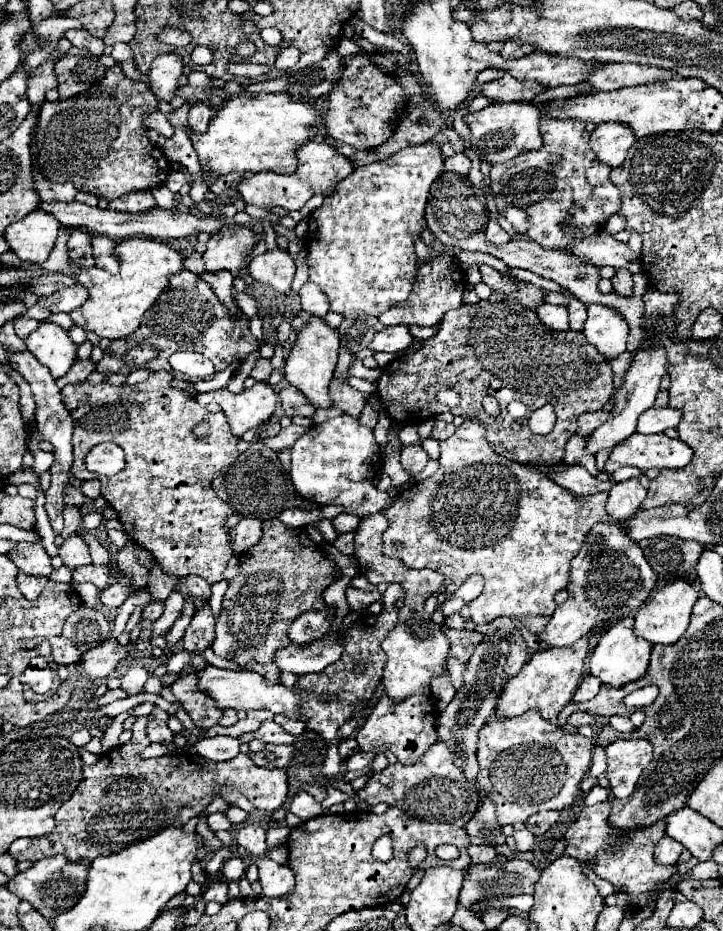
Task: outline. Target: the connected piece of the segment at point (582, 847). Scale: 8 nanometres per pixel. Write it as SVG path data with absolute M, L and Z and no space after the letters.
M602 801L594 807L584 807L580 817L568 827L566 831L566 855L594 865L594 873L606 881L610 881L614 887L618 887L622 893L630 895L628 913L640 913L648 907L650 895L660 887L660 883L668 881L674 875L674 869L666 869L654 861L654 847L662 835L666 835L666 817L656 821L650 827L640 829L614 829L608 823L608 817L612 813L610 801Z

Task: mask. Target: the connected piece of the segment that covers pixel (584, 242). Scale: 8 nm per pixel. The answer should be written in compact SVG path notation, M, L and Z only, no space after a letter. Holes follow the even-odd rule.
M598 231L584 239L574 237L572 243L568 245L568 251L580 257L584 263L592 263L594 267L612 265L618 269L628 269L632 273L638 273L642 271L642 265L636 253L640 253L642 239L636 233L632 233L628 245L616 241L608 231ZM630 249L634 249L634 253Z

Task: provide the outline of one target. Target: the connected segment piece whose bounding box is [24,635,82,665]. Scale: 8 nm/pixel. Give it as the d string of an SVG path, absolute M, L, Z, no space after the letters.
M62 635L60 637L46 637L46 639L30 639L30 641L26 641L24 647L32 649L40 641L48 641L50 643L50 649L52 649L50 655L52 655L52 659L58 665L72 665L72 663L78 663L80 657L82 657L82 653L66 637L62 637Z

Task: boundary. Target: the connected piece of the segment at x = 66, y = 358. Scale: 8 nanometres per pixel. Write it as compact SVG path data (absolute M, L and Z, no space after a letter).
M48 321L40 323L40 327L26 337L26 347L50 369L54 379L64 377L76 359L76 345L70 341L68 333Z

